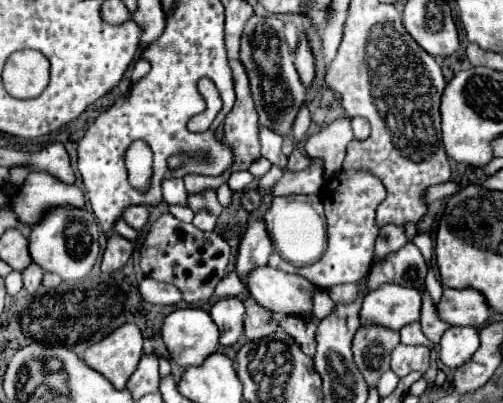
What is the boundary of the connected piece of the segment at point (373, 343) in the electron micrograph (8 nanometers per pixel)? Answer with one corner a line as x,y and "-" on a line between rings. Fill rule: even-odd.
360,327
352,341
352,355
366,383
374,387
390,369
390,353
400,343
398,331
384,327

